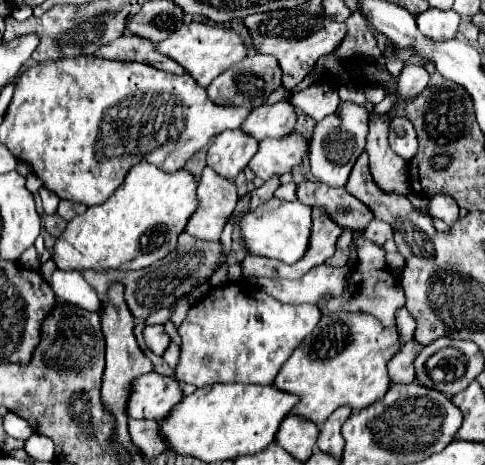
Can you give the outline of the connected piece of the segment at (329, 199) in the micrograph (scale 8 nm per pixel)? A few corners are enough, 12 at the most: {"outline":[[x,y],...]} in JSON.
{"outline":[[306,180],[298,200],[322,206],[332,220],[364,230],[372,210],[346,188]]}

